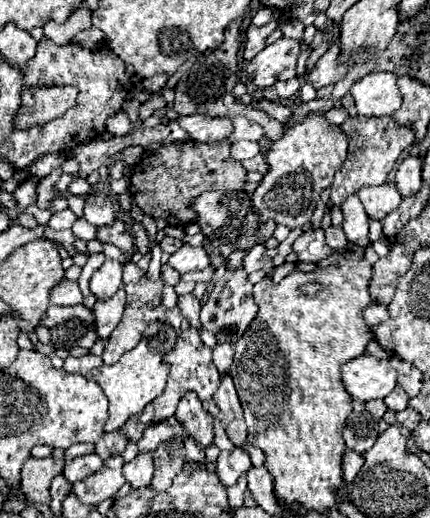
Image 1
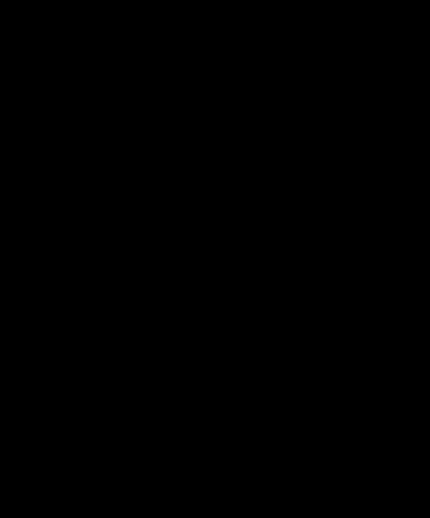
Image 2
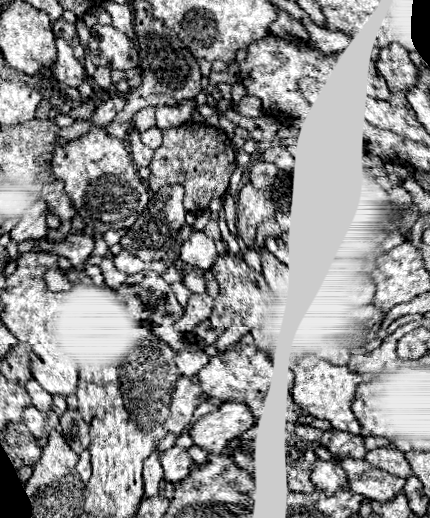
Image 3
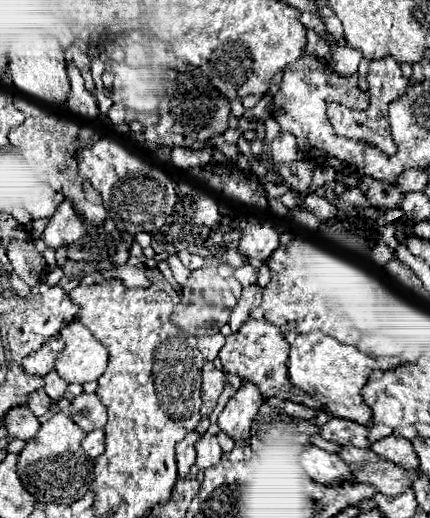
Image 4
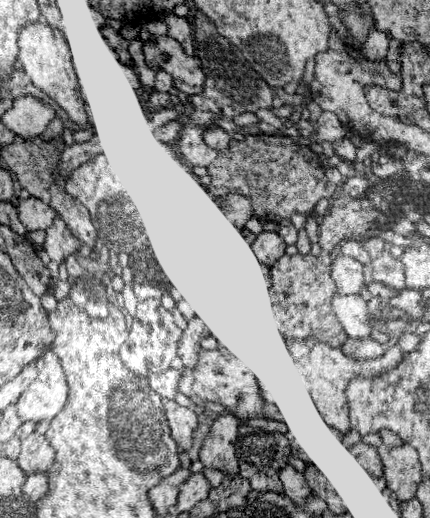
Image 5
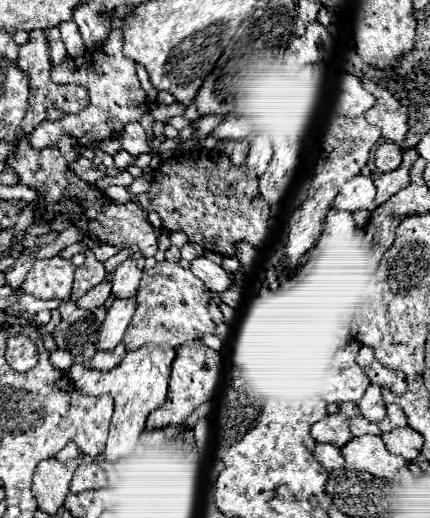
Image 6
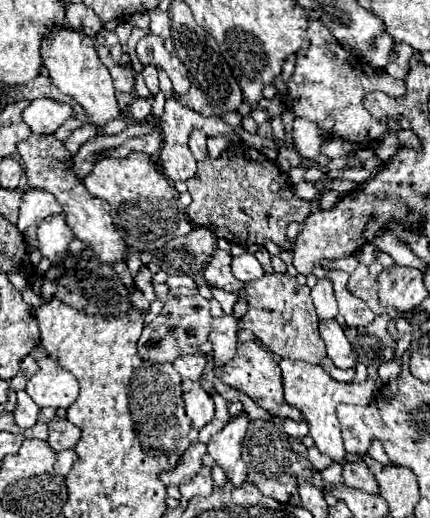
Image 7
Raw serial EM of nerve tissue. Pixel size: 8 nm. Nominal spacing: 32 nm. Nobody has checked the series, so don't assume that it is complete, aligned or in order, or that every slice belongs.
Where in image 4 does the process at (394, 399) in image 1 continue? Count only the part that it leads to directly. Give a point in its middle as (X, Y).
(55, 388)

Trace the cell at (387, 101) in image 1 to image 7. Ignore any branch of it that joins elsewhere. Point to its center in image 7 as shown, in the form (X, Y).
(46, 117)

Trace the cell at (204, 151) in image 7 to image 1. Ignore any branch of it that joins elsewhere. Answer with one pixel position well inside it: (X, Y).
(242, 151)

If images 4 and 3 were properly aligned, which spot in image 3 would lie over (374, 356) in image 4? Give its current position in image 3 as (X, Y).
(359, 373)

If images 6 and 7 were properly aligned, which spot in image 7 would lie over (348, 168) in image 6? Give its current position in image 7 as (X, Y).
(45, 178)

